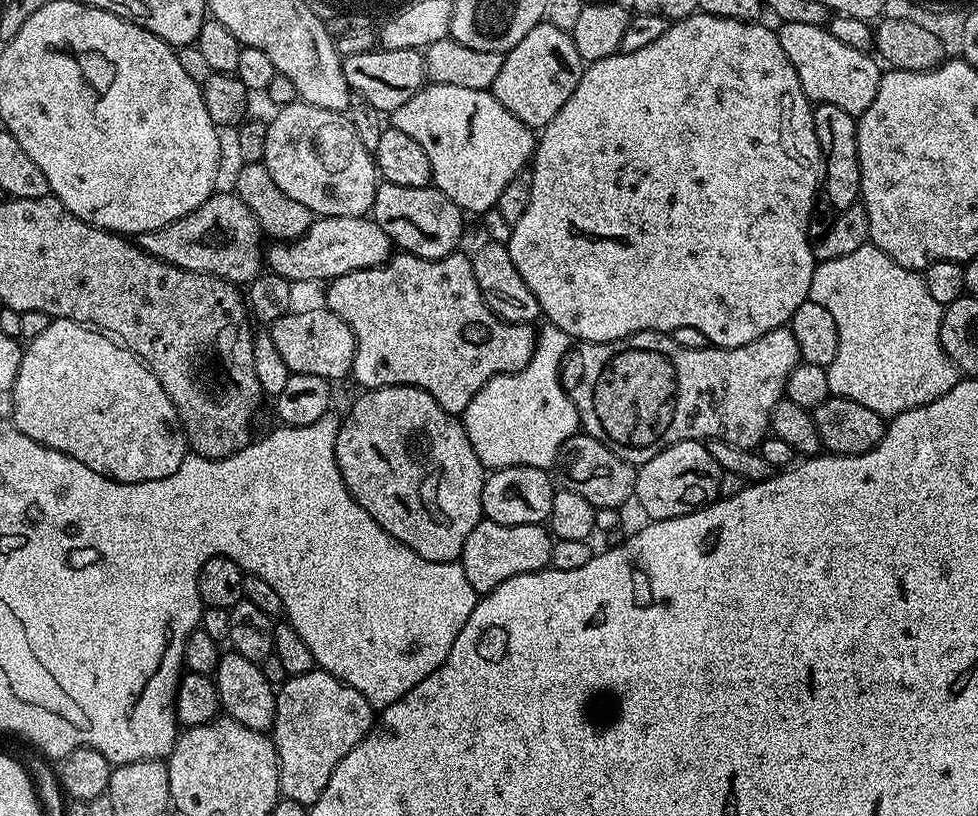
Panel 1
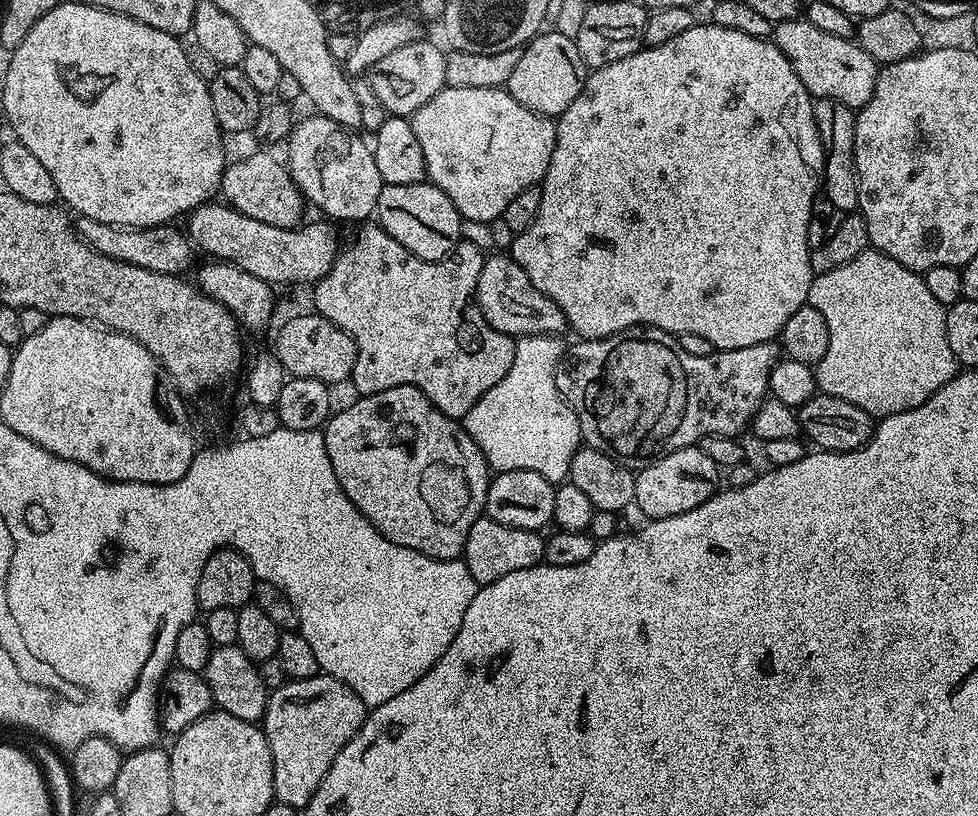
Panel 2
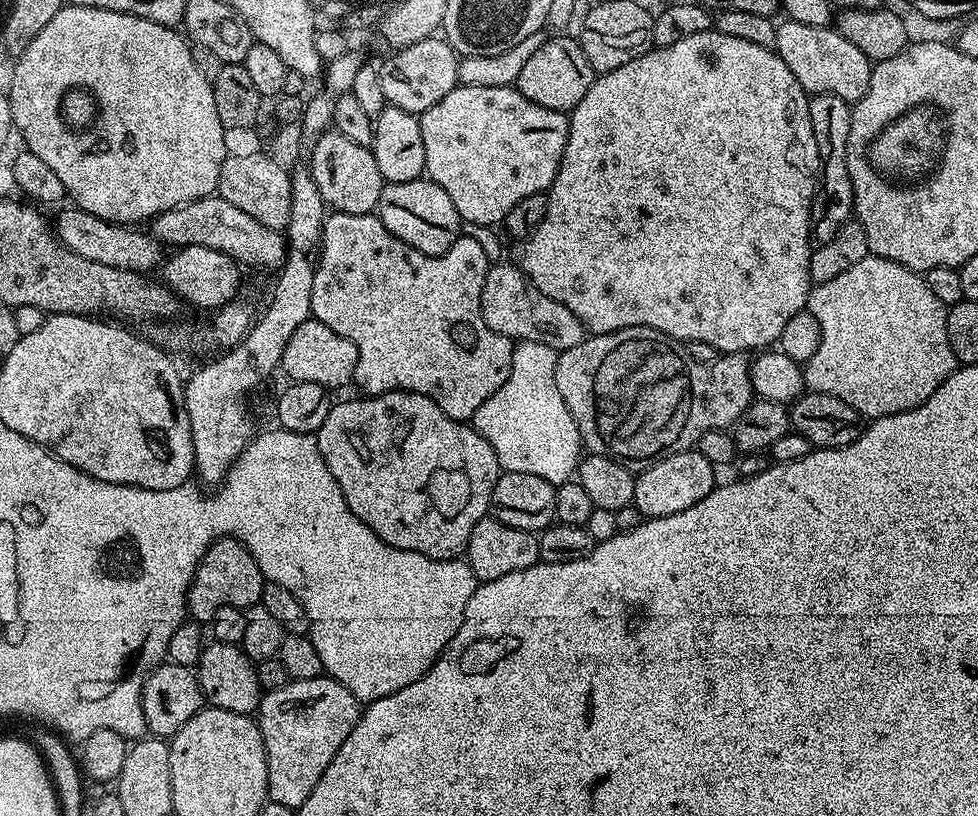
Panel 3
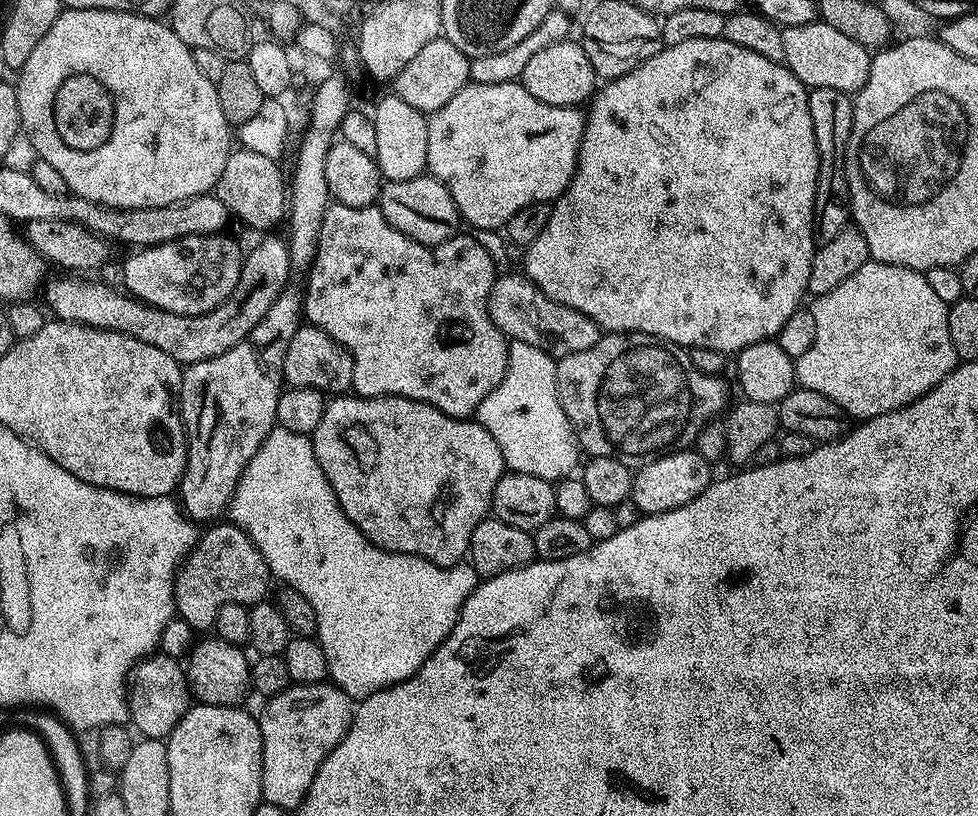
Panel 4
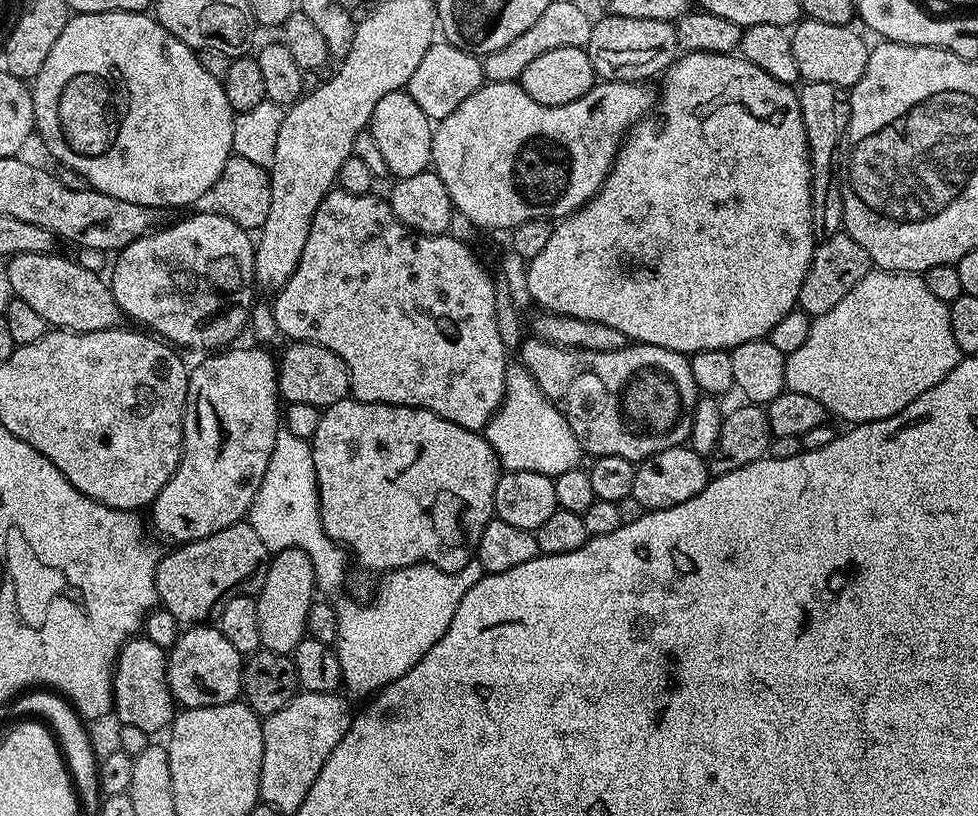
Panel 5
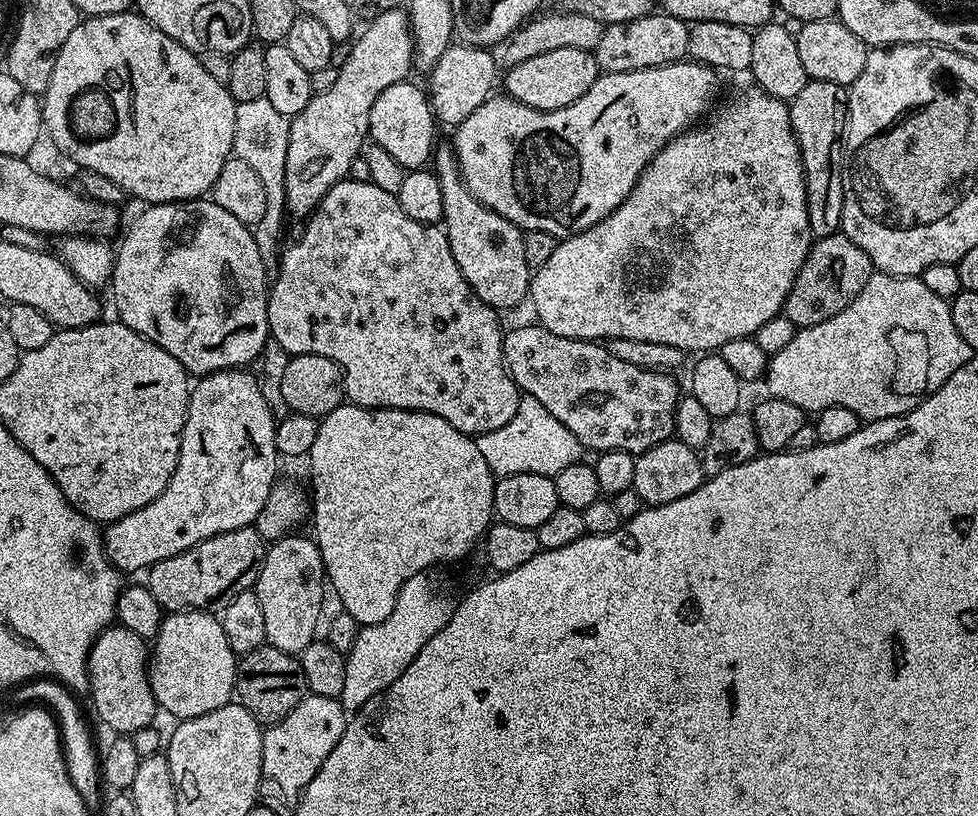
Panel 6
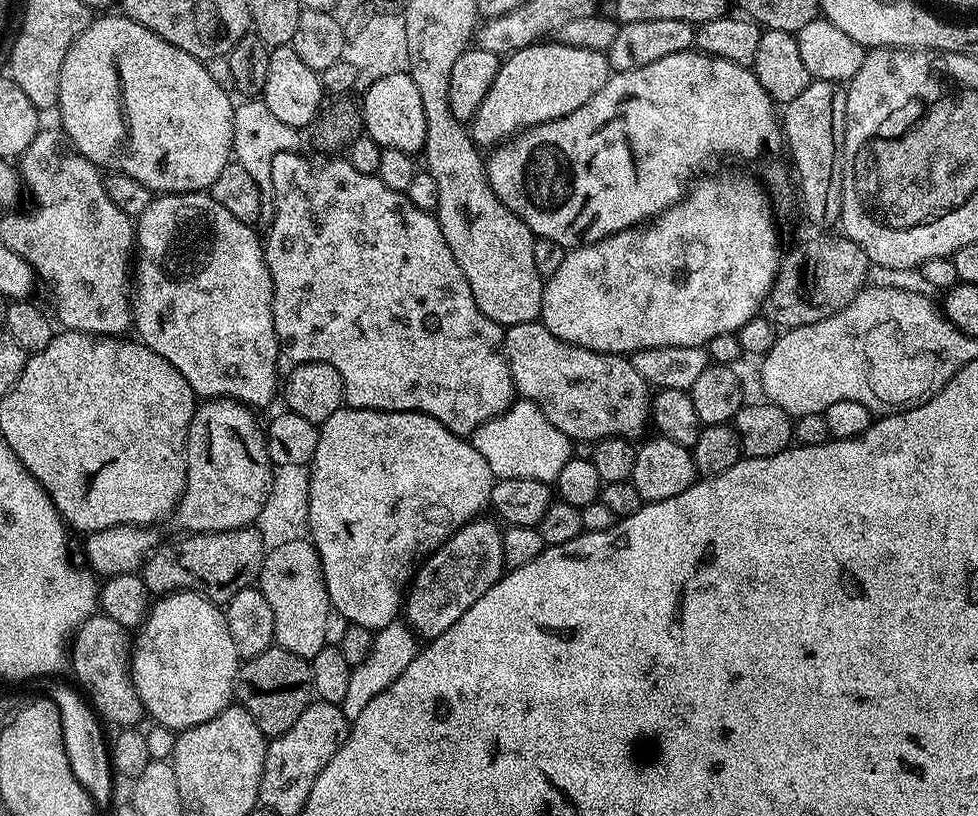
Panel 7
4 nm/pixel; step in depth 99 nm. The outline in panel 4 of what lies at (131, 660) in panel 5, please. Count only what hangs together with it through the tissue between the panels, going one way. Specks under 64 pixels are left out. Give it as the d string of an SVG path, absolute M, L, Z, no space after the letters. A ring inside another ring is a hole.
M163 654L145 656L132 669L126 685L128 718L131 727L141 737L149 740L164 740L187 714L194 696L188 687L185 665L177 657Z

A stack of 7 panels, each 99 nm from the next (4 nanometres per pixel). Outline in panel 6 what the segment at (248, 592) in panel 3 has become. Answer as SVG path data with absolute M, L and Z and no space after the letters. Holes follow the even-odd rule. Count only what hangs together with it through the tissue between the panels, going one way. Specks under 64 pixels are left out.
M255 527L230 530L198 542L190 546L190 550L182 550L182 554L174 554L174 558L152 565L146 572L146 586L150 594L158 598L165 613L216 610L234 598L234 594L247 592L255 585L264 564L265 551L266 541Z

